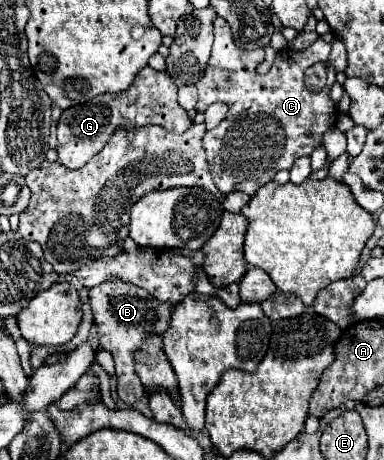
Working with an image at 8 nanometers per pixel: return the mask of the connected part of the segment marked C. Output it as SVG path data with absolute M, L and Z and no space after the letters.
M221 17L215 19L215 43L213 43L211 59L207 63L205 75L195 83L199 89L199 101L195 108L197 111L204 112L215 101L223 101L229 105L227 117L215 129L207 131L203 137L203 147L207 151L209 169L211 169L213 181L221 193L227 195L233 191L241 191L241 193L253 195L261 185L269 183L277 171L291 169L295 159L309 157L317 147L321 147L323 133L327 129L331 129L337 121L337 107L329 99L329 89L335 83L335 69L327 67L327 85L323 87L323 91L319 91L315 95L305 89L303 73L307 67L311 67L315 63L327 63L329 51L331 51L331 45L323 39L317 39L311 47L307 47L303 51L281 49L277 53L269 73L259 75L255 71L255 67L263 61L263 49L255 49L255 51L241 49L233 39L233 33L231 33L231 27L227 25L227 21L223 21Z

